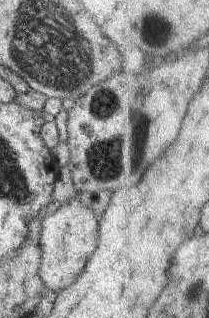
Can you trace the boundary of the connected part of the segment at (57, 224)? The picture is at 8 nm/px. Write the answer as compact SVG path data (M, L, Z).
M77 197L67 203L61 203L55 213L43 215L39 243L41 246L39 276L45 285L44 289L49 290L51 295L55 296L65 286L74 283L80 271L84 269L88 257L96 249L96 241L98 241L98 219L94 217L92 209L88 209Z

